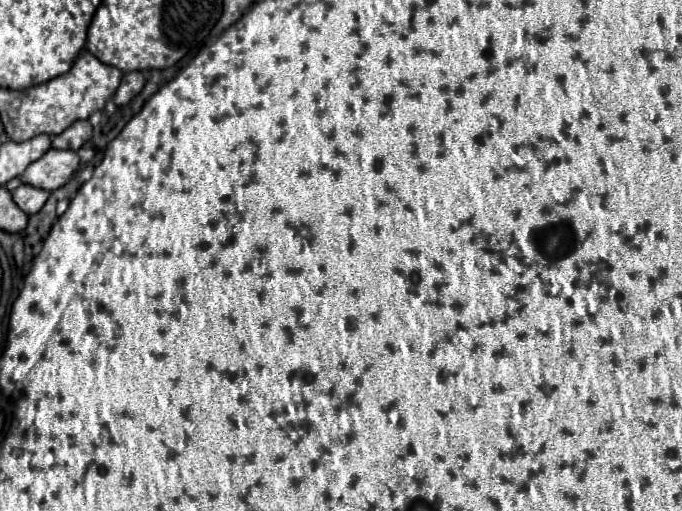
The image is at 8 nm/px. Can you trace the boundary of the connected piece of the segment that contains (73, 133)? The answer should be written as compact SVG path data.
M80 120L80 122L74 122L62 134L52 136L52 148L56 148L56 150L74 150L76 152L90 138L92 138L92 126L88 124L88 120Z

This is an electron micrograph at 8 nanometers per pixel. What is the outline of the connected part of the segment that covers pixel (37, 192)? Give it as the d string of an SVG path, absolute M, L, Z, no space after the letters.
M18 186L12 192L12 198L14 198L16 206L20 210L24 210L28 216L40 212L40 208L46 204L48 196L50 194L46 190L40 190L40 188L34 188L34 186Z

